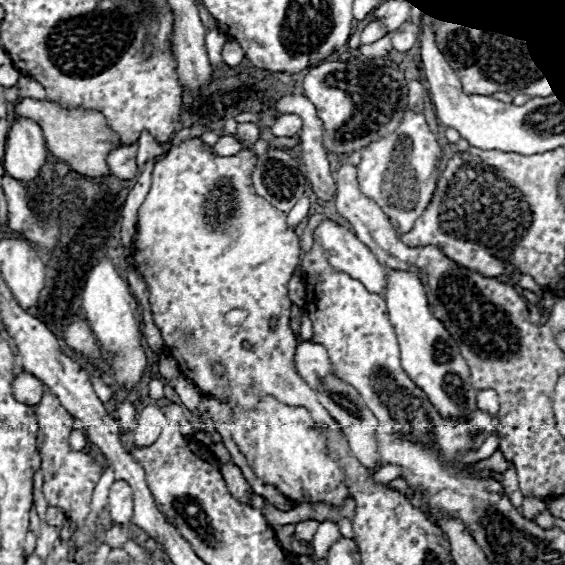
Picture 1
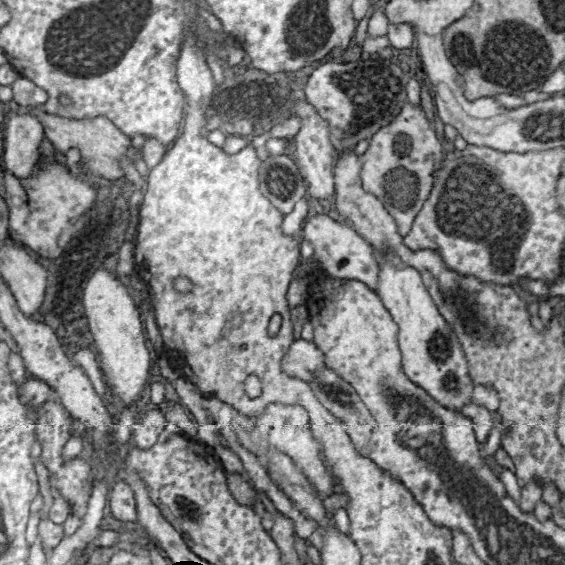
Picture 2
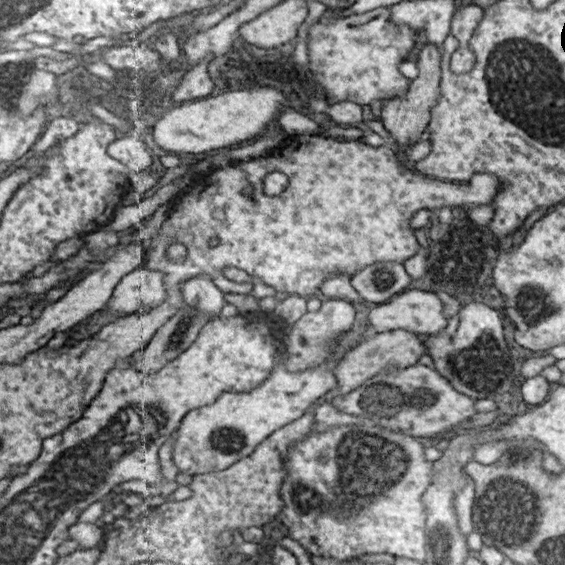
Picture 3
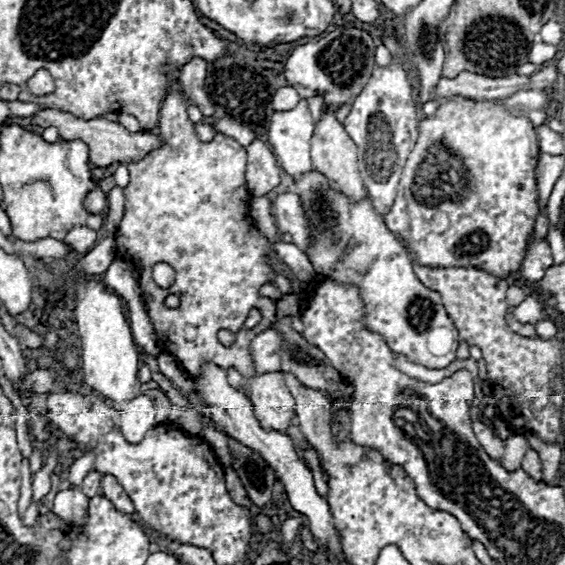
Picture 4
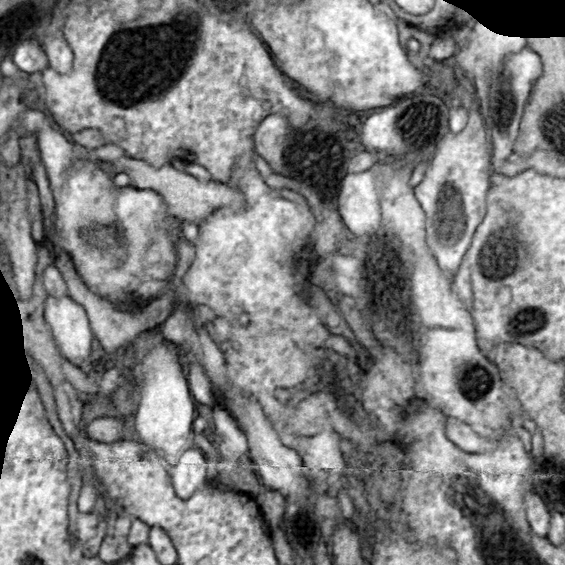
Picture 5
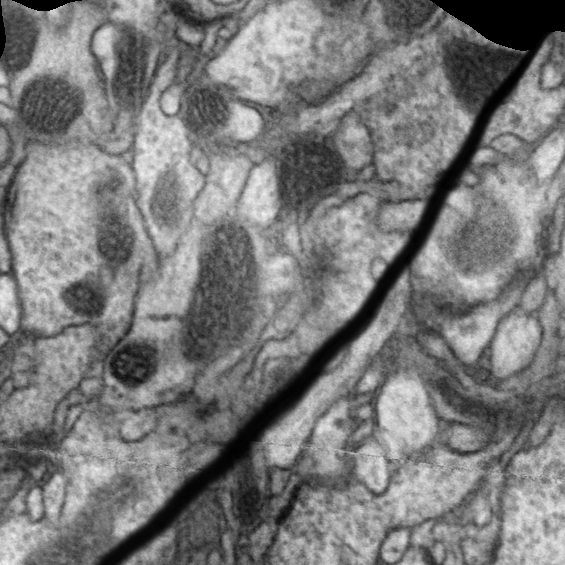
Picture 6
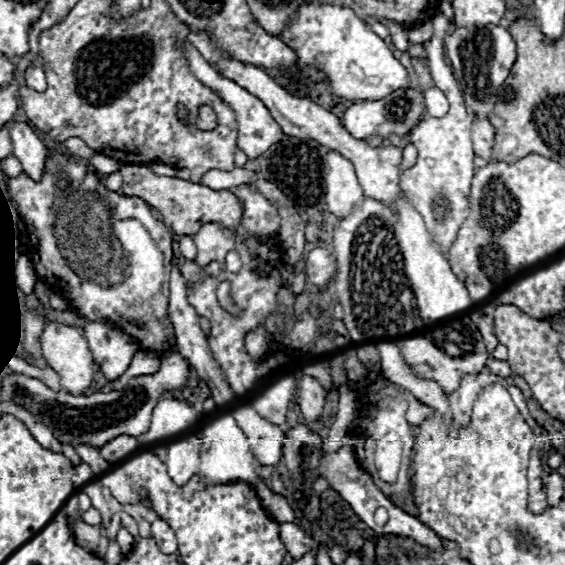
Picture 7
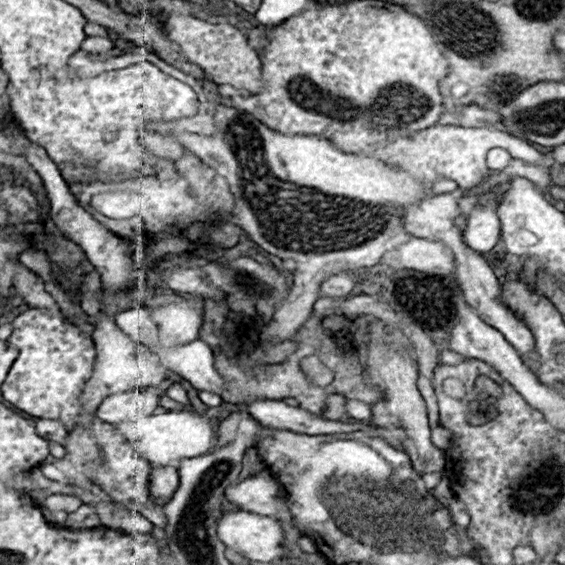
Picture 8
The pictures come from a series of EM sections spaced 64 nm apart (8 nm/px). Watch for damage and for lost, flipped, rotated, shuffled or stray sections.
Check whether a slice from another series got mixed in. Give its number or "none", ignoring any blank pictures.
none

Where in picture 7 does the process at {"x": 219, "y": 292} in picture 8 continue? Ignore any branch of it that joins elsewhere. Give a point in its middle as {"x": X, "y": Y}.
{"x": 312, "y": 395}

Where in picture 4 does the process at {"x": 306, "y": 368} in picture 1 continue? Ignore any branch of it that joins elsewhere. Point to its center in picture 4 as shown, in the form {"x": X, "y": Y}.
{"x": 264, "y": 349}

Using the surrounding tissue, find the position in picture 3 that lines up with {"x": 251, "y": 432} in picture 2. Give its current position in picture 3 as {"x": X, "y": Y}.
{"x": 132, "y": 255}

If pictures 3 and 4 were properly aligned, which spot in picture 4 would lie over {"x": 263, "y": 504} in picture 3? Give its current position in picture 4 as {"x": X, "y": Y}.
{"x": 485, "y": 281}

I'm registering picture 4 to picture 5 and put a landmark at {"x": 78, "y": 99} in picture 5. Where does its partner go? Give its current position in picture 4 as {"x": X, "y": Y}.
{"x": 2, "y": 55}

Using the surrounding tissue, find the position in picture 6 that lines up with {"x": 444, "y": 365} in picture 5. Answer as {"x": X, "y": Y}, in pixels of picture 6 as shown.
{"x": 163, "y": 355}

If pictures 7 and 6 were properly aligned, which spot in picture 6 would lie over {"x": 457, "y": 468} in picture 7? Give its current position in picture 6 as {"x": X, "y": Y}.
{"x": 137, "y": 490}

